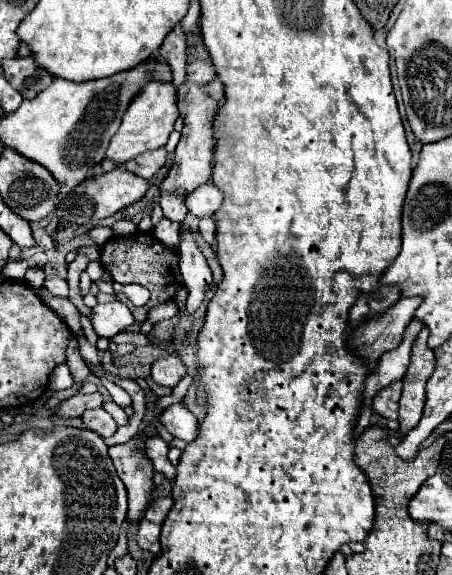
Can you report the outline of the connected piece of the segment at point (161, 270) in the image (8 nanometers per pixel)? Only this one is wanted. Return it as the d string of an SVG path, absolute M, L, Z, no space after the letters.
M112 235L104 245L102 245L102 253L100 253L100 263L102 267L112 275L114 283L138 283L142 287L146 287L152 295L150 301L144 307L136 307L130 303L130 299L124 293L118 293L118 299L130 309L130 313L134 315L134 319L138 323L144 323L148 317L148 311L160 303L172 301L176 297L176 291L182 287L182 277L180 277L180 269L178 269L178 253L176 249L170 249L166 245L162 245L156 237L116 237Z

